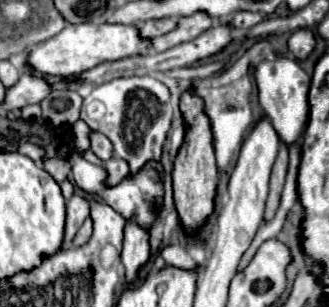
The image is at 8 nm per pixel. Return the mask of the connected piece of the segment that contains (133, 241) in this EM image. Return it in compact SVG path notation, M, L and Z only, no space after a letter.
M128 220L124 226L124 248L122 248L122 264L124 264L124 282L134 284L142 266L150 258L150 234L134 220Z

